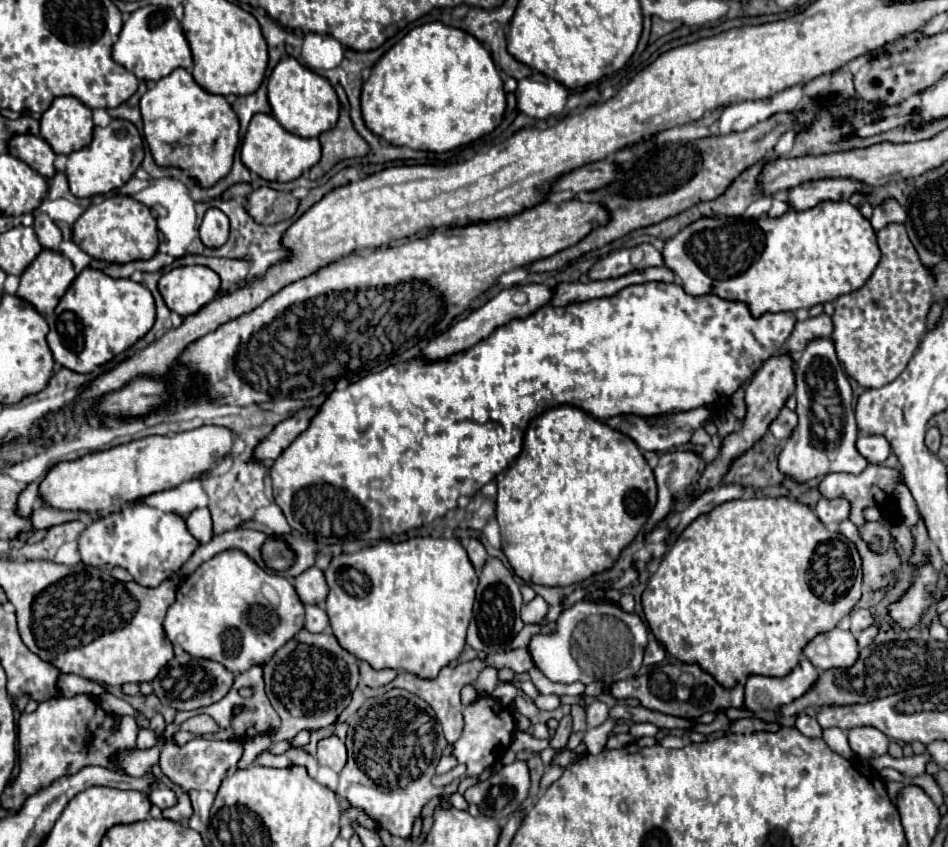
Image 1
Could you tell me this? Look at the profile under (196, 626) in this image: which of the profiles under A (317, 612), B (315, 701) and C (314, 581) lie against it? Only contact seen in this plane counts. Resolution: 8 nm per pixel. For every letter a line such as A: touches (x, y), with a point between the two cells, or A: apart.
A: touches (304, 617)
B: touches (282, 646)
C: touches (297, 593)

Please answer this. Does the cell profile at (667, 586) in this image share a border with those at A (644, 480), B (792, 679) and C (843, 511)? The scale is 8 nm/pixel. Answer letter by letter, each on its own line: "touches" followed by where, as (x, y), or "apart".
A: apart
B: touches (774, 676)
C: touches (820, 520)

